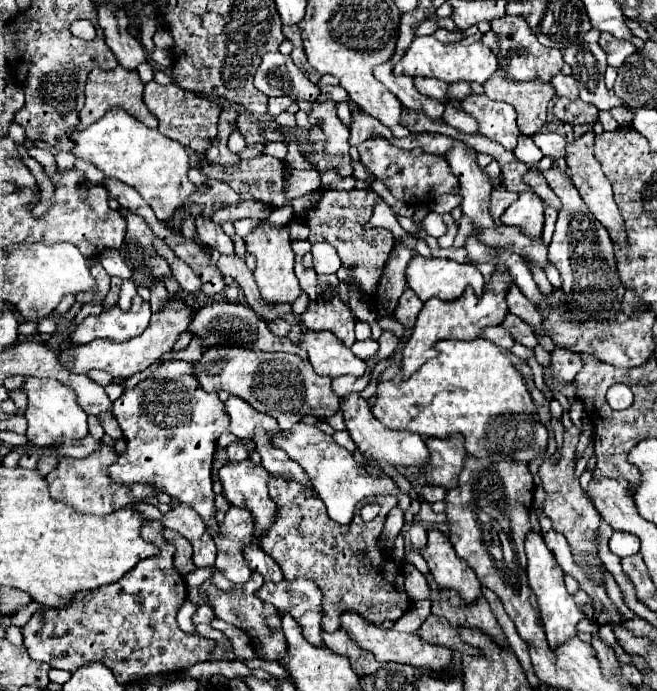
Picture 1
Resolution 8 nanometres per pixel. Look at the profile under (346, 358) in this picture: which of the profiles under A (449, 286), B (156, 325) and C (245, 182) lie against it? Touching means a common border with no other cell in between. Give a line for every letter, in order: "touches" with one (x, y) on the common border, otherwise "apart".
A: apart
B: apart
C: apart

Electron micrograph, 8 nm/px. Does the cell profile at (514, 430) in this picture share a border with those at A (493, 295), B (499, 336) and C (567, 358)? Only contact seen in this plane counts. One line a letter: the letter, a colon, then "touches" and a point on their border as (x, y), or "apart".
A: touches (435, 354)
B: touches (493, 343)
C: apart

